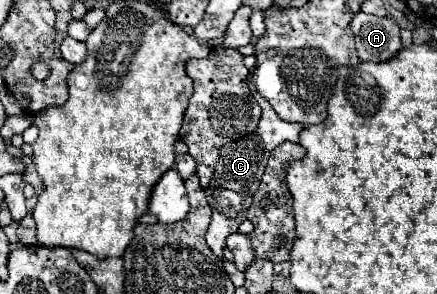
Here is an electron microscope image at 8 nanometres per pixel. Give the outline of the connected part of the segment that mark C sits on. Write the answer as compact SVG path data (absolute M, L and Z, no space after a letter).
M264 102L260 106L262 106L262 118L260 118L256 132L252 132L244 140L228 144L228 148L222 150L220 164L216 166L216 176L210 188L206 190L206 198L212 208L212 222L206 232L206 242L218 258L224 258L222 250L226 248L226 238L238 232L238 226L246 220L246 212L252 204L252 194L256 192L256 186L260 184L260 178L268 162L268 154L276 148L276 140L278 142L288 142L288 140L298 142L298 134L304 130L302 124L280 122L280 126L276 126L276 112L270 108L270 104Z

